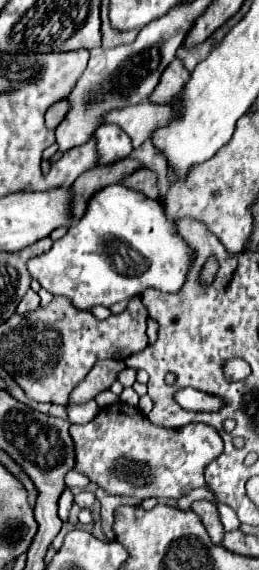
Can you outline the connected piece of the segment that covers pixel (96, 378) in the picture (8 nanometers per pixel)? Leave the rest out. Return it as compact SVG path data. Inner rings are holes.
M107 359L107 361L99 361L91 371L89 375L85 377L85 381L81 381L71 397L69 397L69 405L75 405L75 403L85 403L85 401L91 401L95 399L95 395L99 395L101 391L109 389L113 383L115 383L115 377L117 373L125 369L125 363L121 359Z

